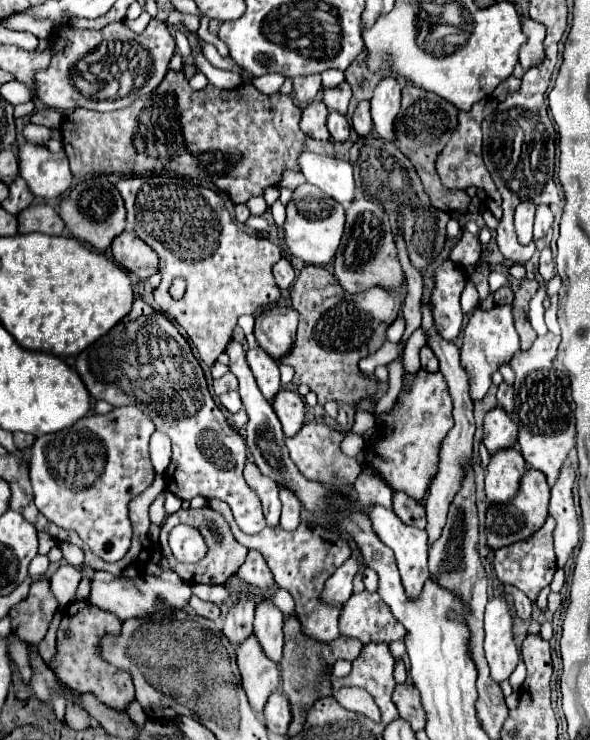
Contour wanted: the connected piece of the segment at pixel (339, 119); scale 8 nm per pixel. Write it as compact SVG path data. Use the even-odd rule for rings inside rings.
M330 111L330 115L328 115L328 131L334 141L346 141L350 137L350 125L348 125L346 117L338 115L336 111Z

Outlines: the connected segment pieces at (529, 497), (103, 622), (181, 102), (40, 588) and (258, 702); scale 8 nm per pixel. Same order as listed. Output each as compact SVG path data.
M528 469L520 481L520 489L514 499L506 503L492 503L486 511L486 533L488 533L488 547L500 549L504 545L518 543L530 537L534 531L542 527L548 517L548 503L550 503L550 487L546 475L536 469Z
M74 601L64 613L64 619L58 629L58 653L52 661L54 673L64 681L68 687L80 693L94 693L106 705L124 711L128 703L134 699L134 685L132 677L126 671L118 671L100 655L100 639L108 633L120 635L122 619L112 615L110 611L102 611L100 607L92 605L90 601Z
M168 71L164 81L150 95L142 95L130 107L98 113L90 109L74 109L64 117L62 141L70 159L70 169L76 179L93 173L118 173L121 164L132 165L132 175L178 175L190 179L210 179L218 185L234 203L248 203L250 197L262 195L266 187L280 183L284 169L298 171L298 155L302 151L314 151L316 139L302 133L299 127L302 111L288 95L264 95L252 83L242 83L230 91L208 85L204 91L194 91L184 73Z
M34 581L28 597L10 609L14 635L20 641L38 645L46 635L56 609L58 599L54 599L50 591L50 581Z
M254 633L236 647L236 661L248 701L256 715L262 719L262 707L266 705L266 699L280 683L278 665L264 655Z

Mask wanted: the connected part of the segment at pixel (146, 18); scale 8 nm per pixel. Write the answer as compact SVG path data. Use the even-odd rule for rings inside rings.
M144 11L138 19L134 19L134 21L130 21L130 19L126 19L126 21L124 21L124 25L126 25L126 27L130 27L134 33L142 33L142 31L146 29L146 23L150 23L150 15L148 15L146 11Z

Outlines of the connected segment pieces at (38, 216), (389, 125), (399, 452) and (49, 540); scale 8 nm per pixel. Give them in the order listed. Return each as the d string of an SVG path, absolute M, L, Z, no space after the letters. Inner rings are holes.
M30 205L18 213L18 233L46 233L46 235L62 235L64 223L60 215L48 205Z
M386 77L378 83L374 89L372 97L372 119L374 119L374 129L378 135L386 141L396 143L396 133L394 133L394 121L400 111L400 85L396 79Z
M418 371L412 389L400 393L394 409L384 415L384 429L374 445L368 449L368 465L380 471L382 479L394 491L404 491L416 501L422 501L438 467L440 441L452 427L452 399L448 395L446 379L438 373Z
M40 531L40 533L38 533L38 543L40 543L38 553L40 553L40 555L46 555L46 553L50 551L50 547L54 547L58 541L56 541L54 537L50 537L46 531Z

